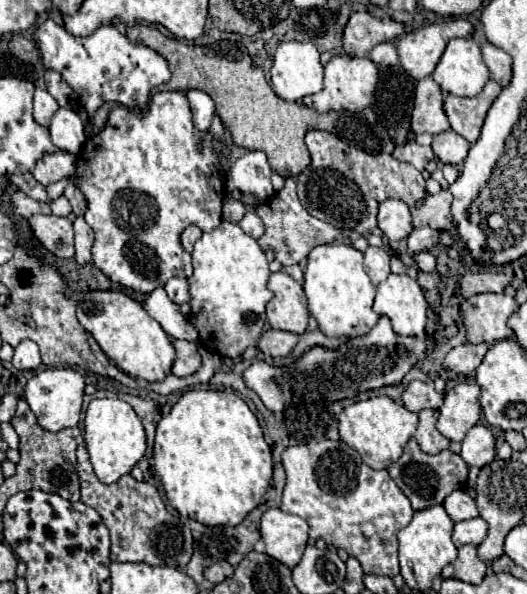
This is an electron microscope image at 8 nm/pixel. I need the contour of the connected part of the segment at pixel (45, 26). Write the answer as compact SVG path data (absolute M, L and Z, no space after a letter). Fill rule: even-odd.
M46 18L34 32L42 62L46 70L56 70L72 88L72 98L86 108L88 124L92 124L94 112L104 102L118 102L130 110L142 110L150 100L150 90L170 80L166 60L144 44L132 44L114 26L100 26L86 38L72 36L64 26L58 26L52 18Z

